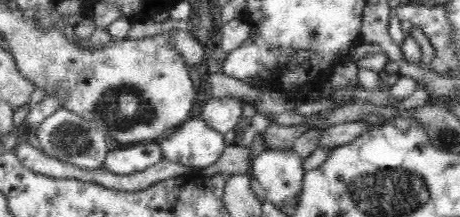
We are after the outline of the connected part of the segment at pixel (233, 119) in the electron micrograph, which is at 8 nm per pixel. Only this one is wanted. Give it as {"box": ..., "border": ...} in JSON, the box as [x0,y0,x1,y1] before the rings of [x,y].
{"box":[200,95,243,134],"border":[[[208,95],[203,100],[200,117],[215,130],[225,134],[231,130],[237,130],[237,124],[241,121],[243,103],[235,96],[222,96],[215,98]]]}

